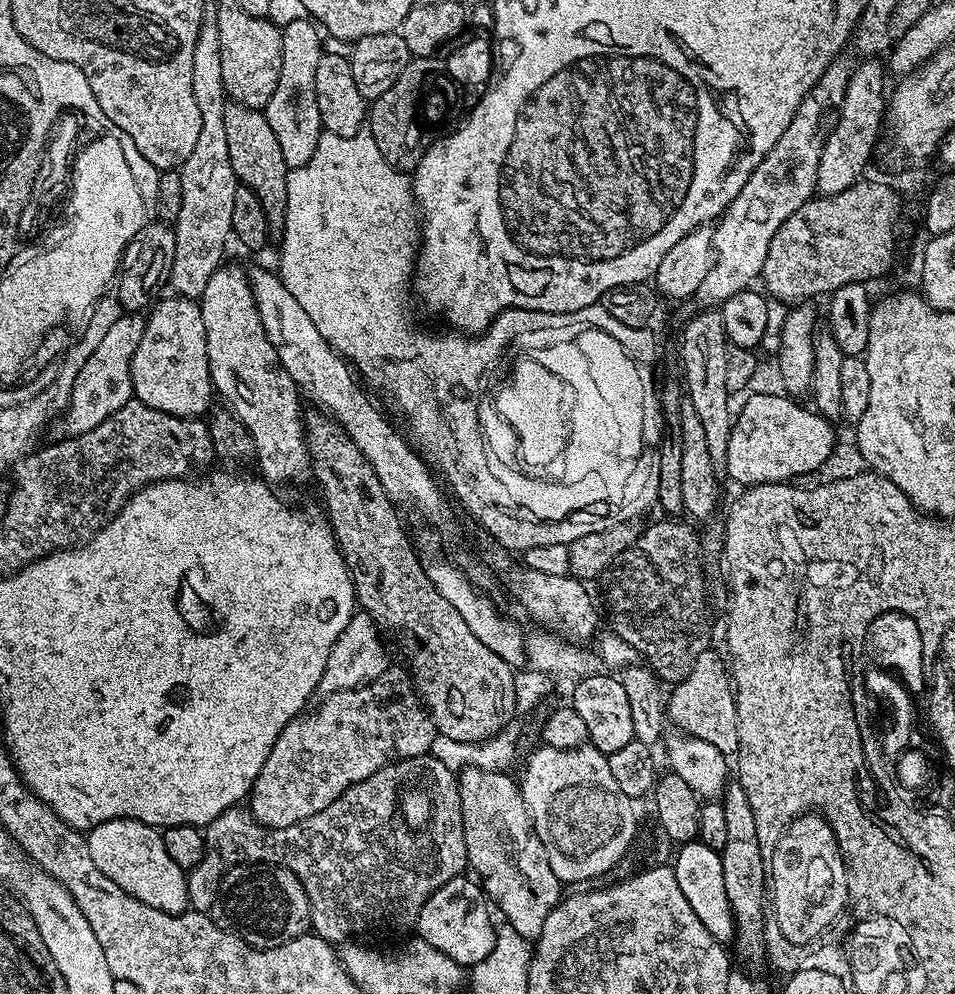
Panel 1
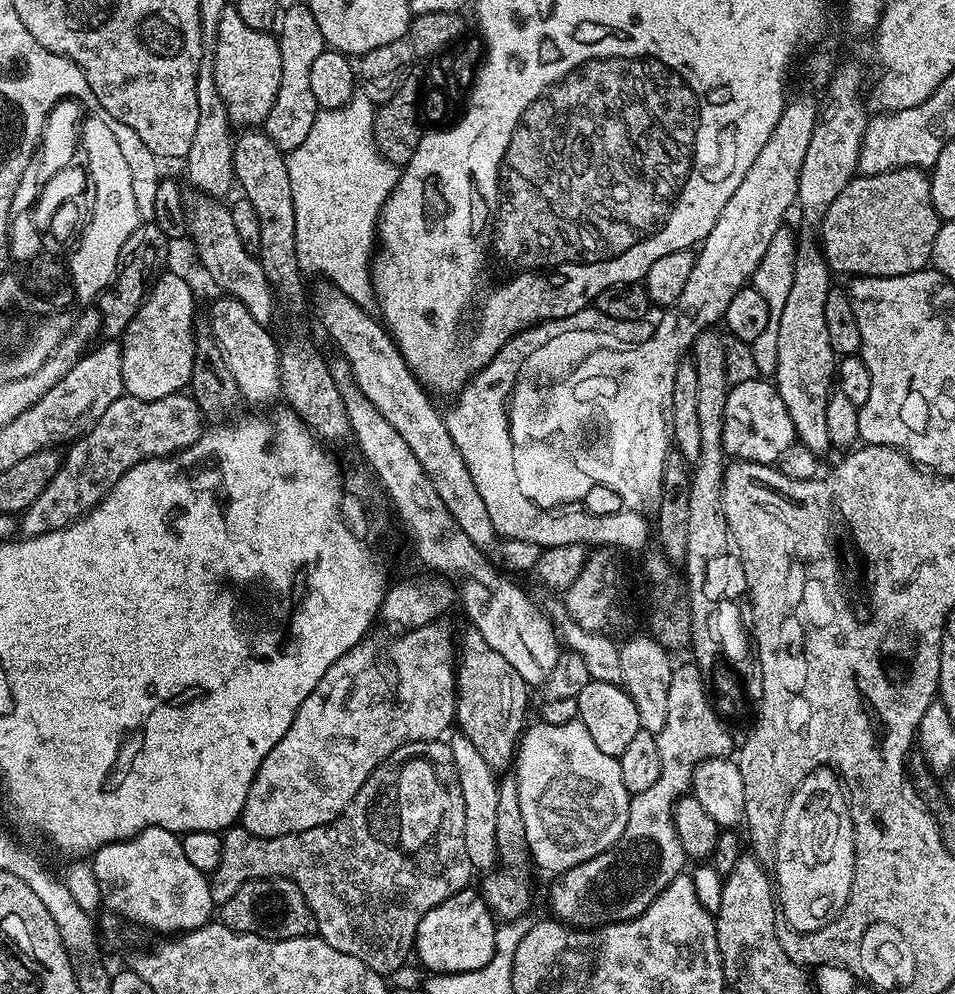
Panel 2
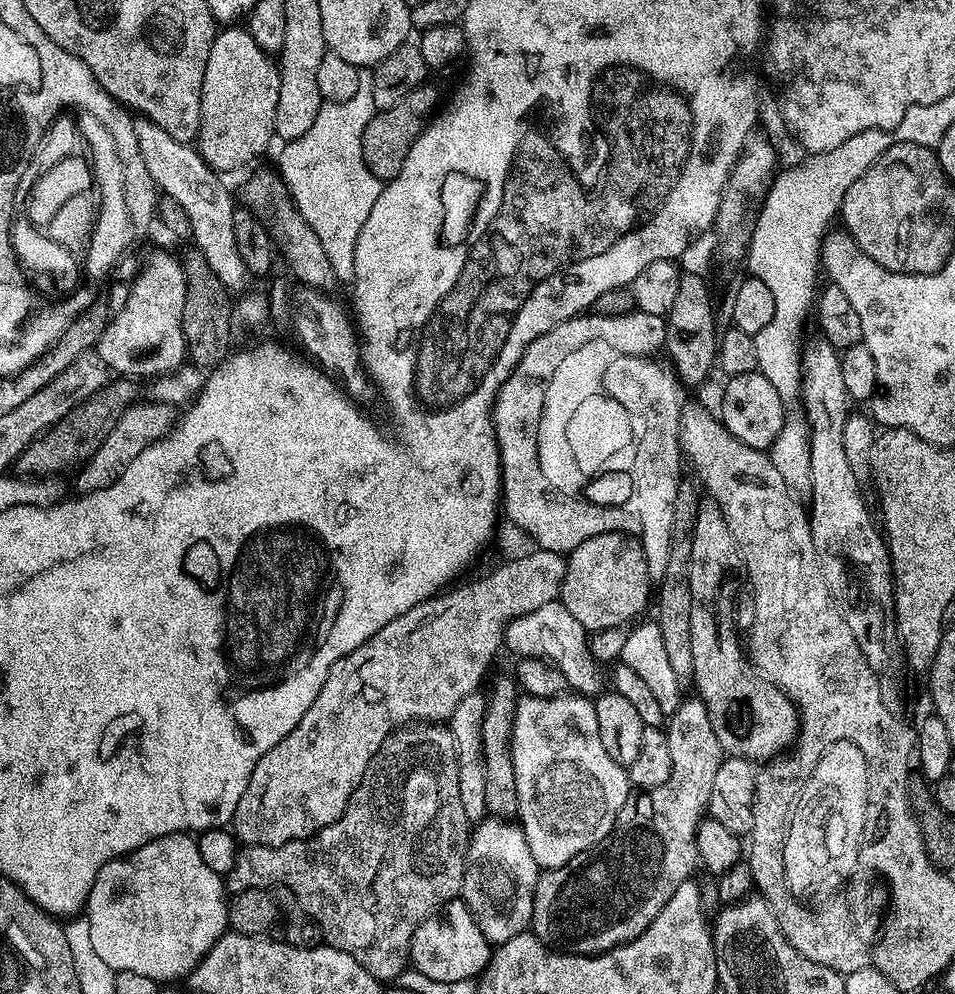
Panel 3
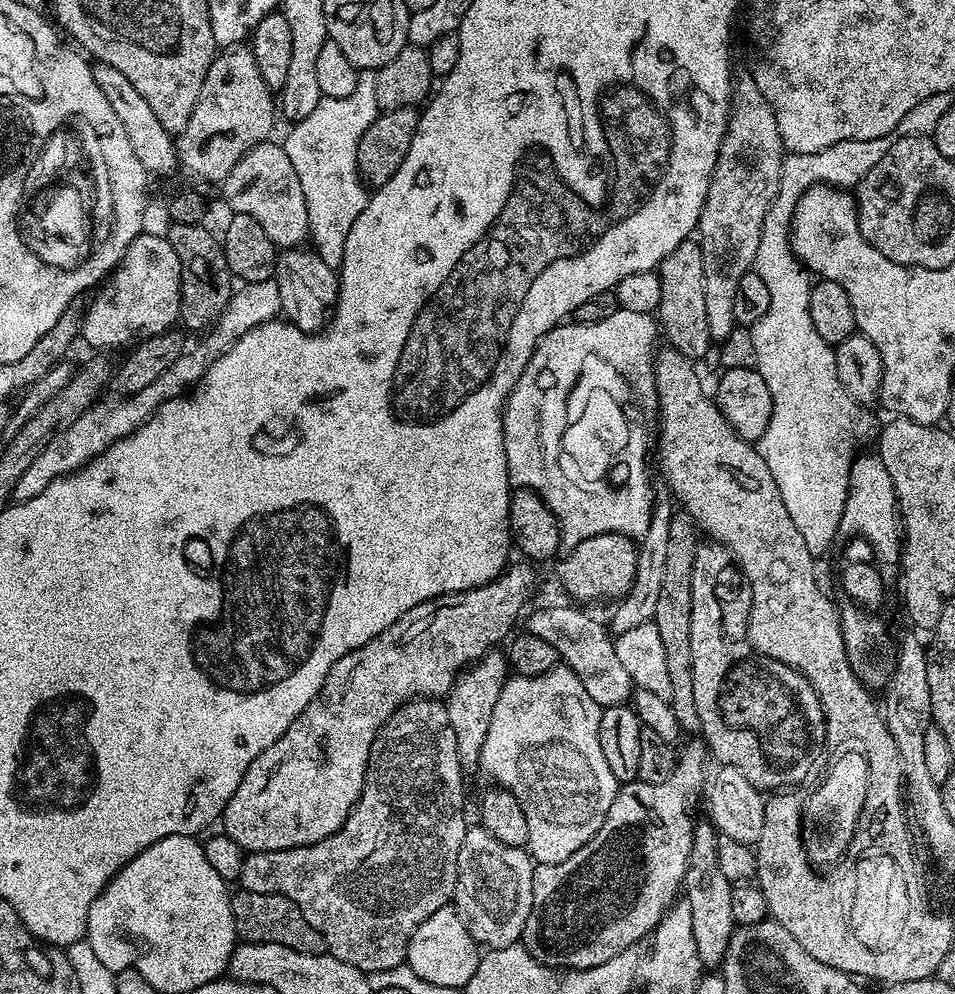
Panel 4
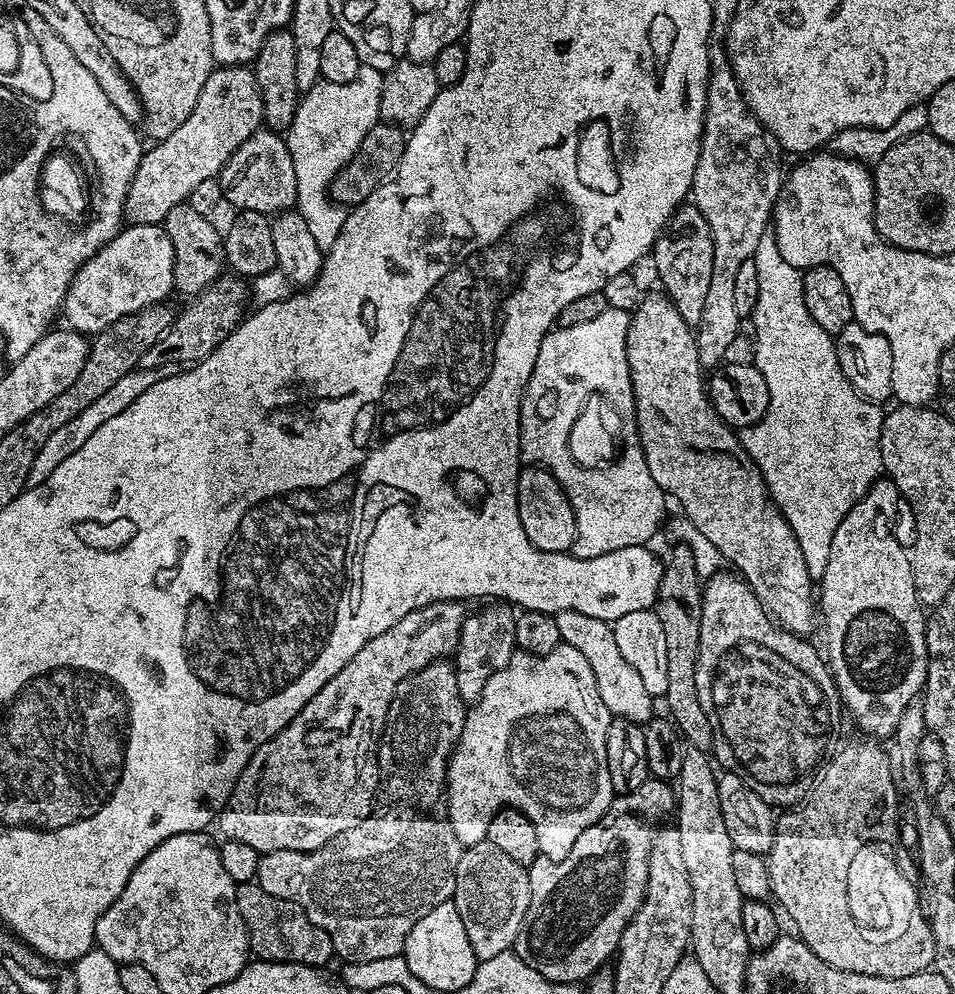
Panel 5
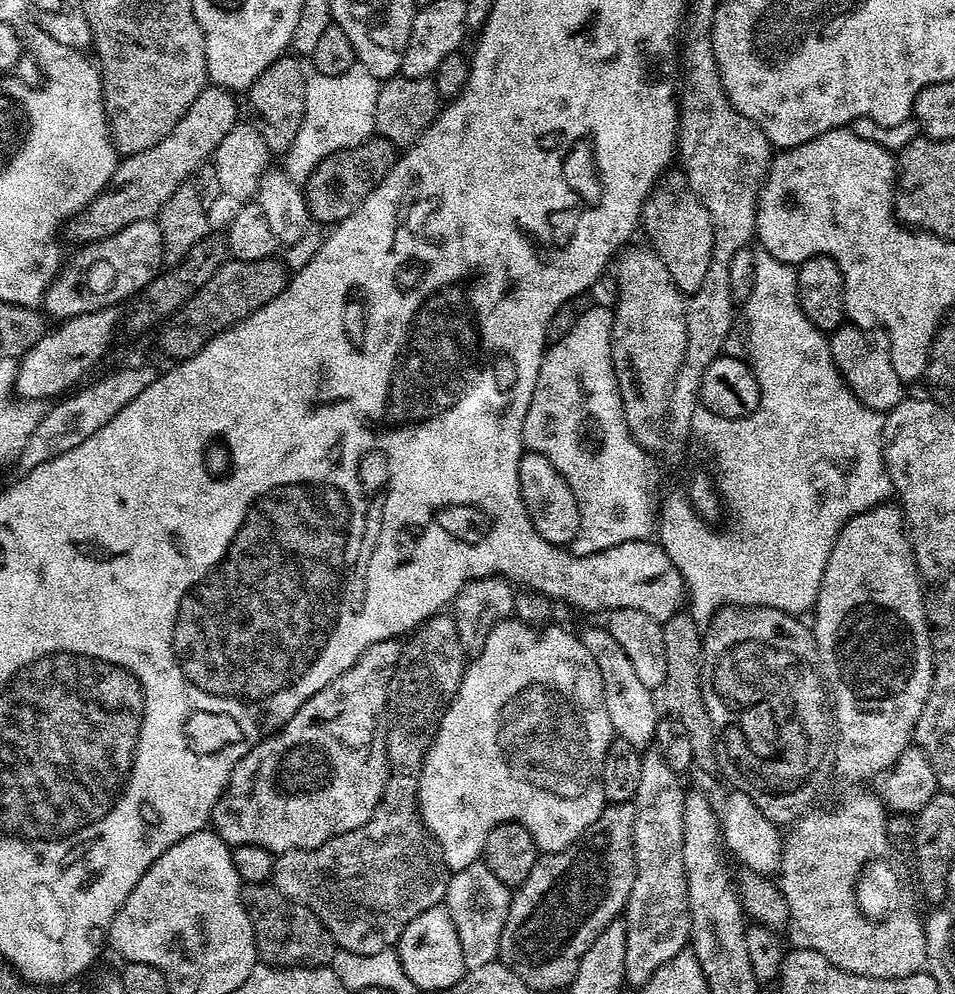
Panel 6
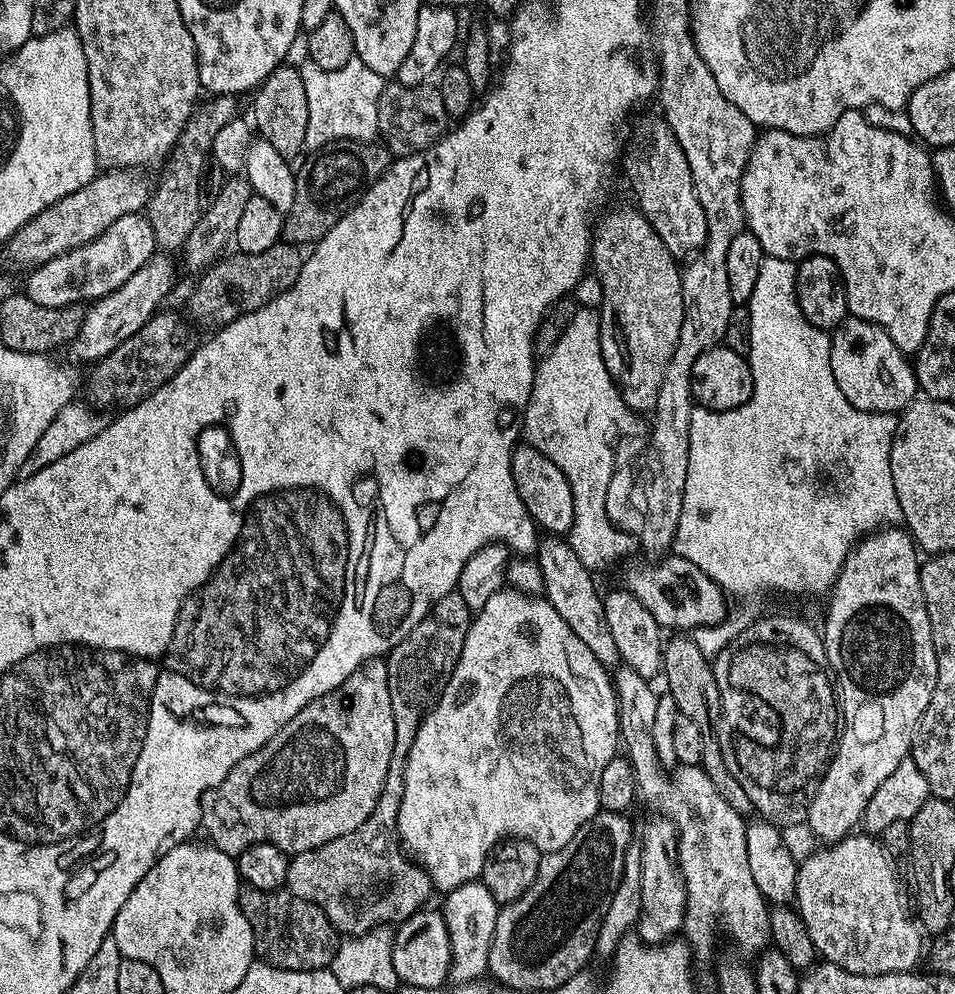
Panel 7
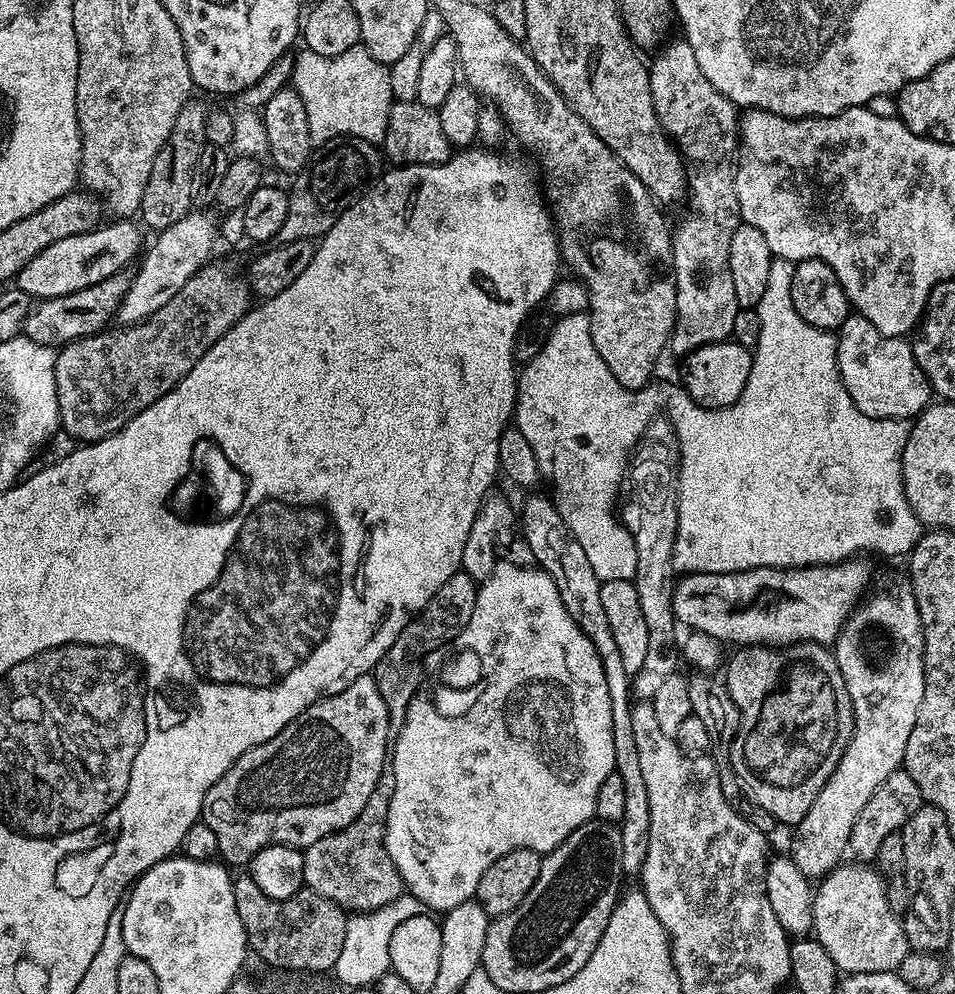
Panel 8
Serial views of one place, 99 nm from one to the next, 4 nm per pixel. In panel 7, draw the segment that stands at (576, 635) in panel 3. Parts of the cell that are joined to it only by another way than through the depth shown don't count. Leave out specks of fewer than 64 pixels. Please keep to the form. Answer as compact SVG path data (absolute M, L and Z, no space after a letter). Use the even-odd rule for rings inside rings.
M623 666L617 667L614 672L614 687L616 689L616 709L618 710L618 726L620 727L620 742L623 745L628 760L634 766L635 780L637 791L644 800L653 800L656 803L656 808L661 817L667 818L672 821L676 827L676 862L680 866L680 873L684 879L684 889L686 890L686 910L684 911L684 927L682 929L683 939L687 940L692 948L693 957L697 961L704 960L712 952L712 947L716 944L716 920L720 920L720 924L724 927L724 932L741 948L744 952L754 952L753 954L760 954L769 947L772 935L770 934L770 918L768 917L770 905L764 899L763 894L758 890L758 886L754 886L754 878L750 874L750 862L746 859L746 820L745 817L739 816L734 810L734 806L730 806L730 802L726 802L726 798L722 798L720 791L714 786L714 782L710 782L708 775L704 773L703 767L700 764L681 764L671 769L672 774L668 774L667 769L661 765L660 759L657 756L657 751L654 747L653 730L655 711L657 710L657 702L659 695L652 690L653 685L642 678L640 675L634 673L634 670L625 668Z

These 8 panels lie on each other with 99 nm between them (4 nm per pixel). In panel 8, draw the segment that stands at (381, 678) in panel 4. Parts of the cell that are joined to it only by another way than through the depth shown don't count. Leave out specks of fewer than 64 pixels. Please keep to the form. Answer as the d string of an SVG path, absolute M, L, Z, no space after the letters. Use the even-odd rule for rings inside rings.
M375 675L354 678L346 690L333 696L321 696L282 731L274 734L270 742L246 750L246 754L242 754L242 758L238 758L204 796L203 827L214 834L216 852L224 855L223 859L229 865L247 865L258 850L271 844L306 849L318 842L318 838L326 838L326 834L350 826L350 822L366 810L366 802L370 802L370 794L374 794L374 786L378 786L378 778L389 760L390 729L382 690L378 690Z

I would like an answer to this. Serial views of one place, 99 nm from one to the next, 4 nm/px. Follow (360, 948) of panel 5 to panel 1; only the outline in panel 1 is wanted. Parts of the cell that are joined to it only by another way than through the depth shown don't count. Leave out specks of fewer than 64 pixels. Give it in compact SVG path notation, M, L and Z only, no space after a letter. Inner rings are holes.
M431 754L426 756L411 756L405 760L399 758L393 759L374 774L370 774L370 778L366 778L362 782L350 786L350 790L346 790L337 800L330 802L330 806L326 806L326 810L322 810L318 814L314 814L294 826L267 828L259 824L252 817L251 811L247 807L237 806L226 810L222 814L218 814L218 818L214 818L214 822L210 822L203 829L203 833L204 853L202 854L202 862L198 862L198 866L194 866L187 873L188 903L191 911L203 912L205 914L211 913L214 902L218 898L218 890L220 889L222 878L230 869L236 868L239 864L245 862L250 864L276 864L280 868L290 870L300 879L310 902L310 914L312 915L311 931L315 935L321 936L323 940L328 941L333 946L343 945L353 938L360 938L363 932L376 932L379 928L389 928L392 932L400 932L403 928L411 929L416 923L418 914L422 914L422 906L426 906L430 894L434 894L434 890L446 886L446 882L450 882L450 878L461 875L468 868L464 823L462 822L462 810L460 809L458 776L457 773L450 771L445 764L438 762L438 758Z

